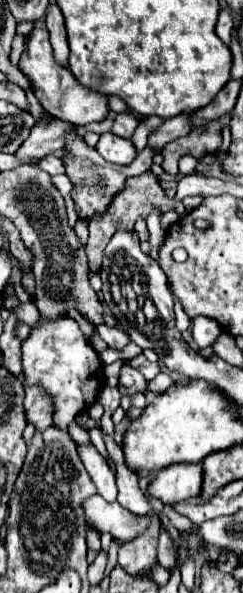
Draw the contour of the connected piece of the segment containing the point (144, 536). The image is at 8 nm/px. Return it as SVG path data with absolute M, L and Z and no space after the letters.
M151 516L147 530L119 548L119 566L127 574L139 574L147 570L151 564L157 564L155 546L157 546L159 526L161 526L159 516Z

